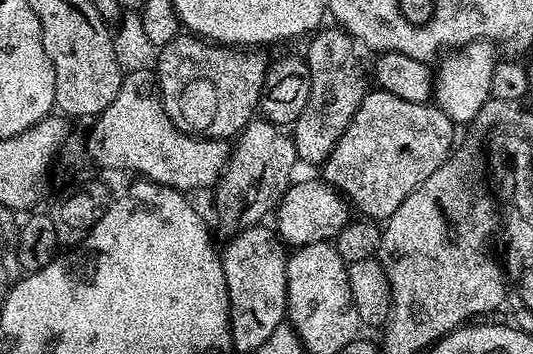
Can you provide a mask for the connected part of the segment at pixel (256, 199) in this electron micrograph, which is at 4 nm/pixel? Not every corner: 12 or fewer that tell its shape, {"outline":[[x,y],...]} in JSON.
{"outline":[[236,136],[213,189],[228,233],[262,222],[291,185],[292,136]]}

